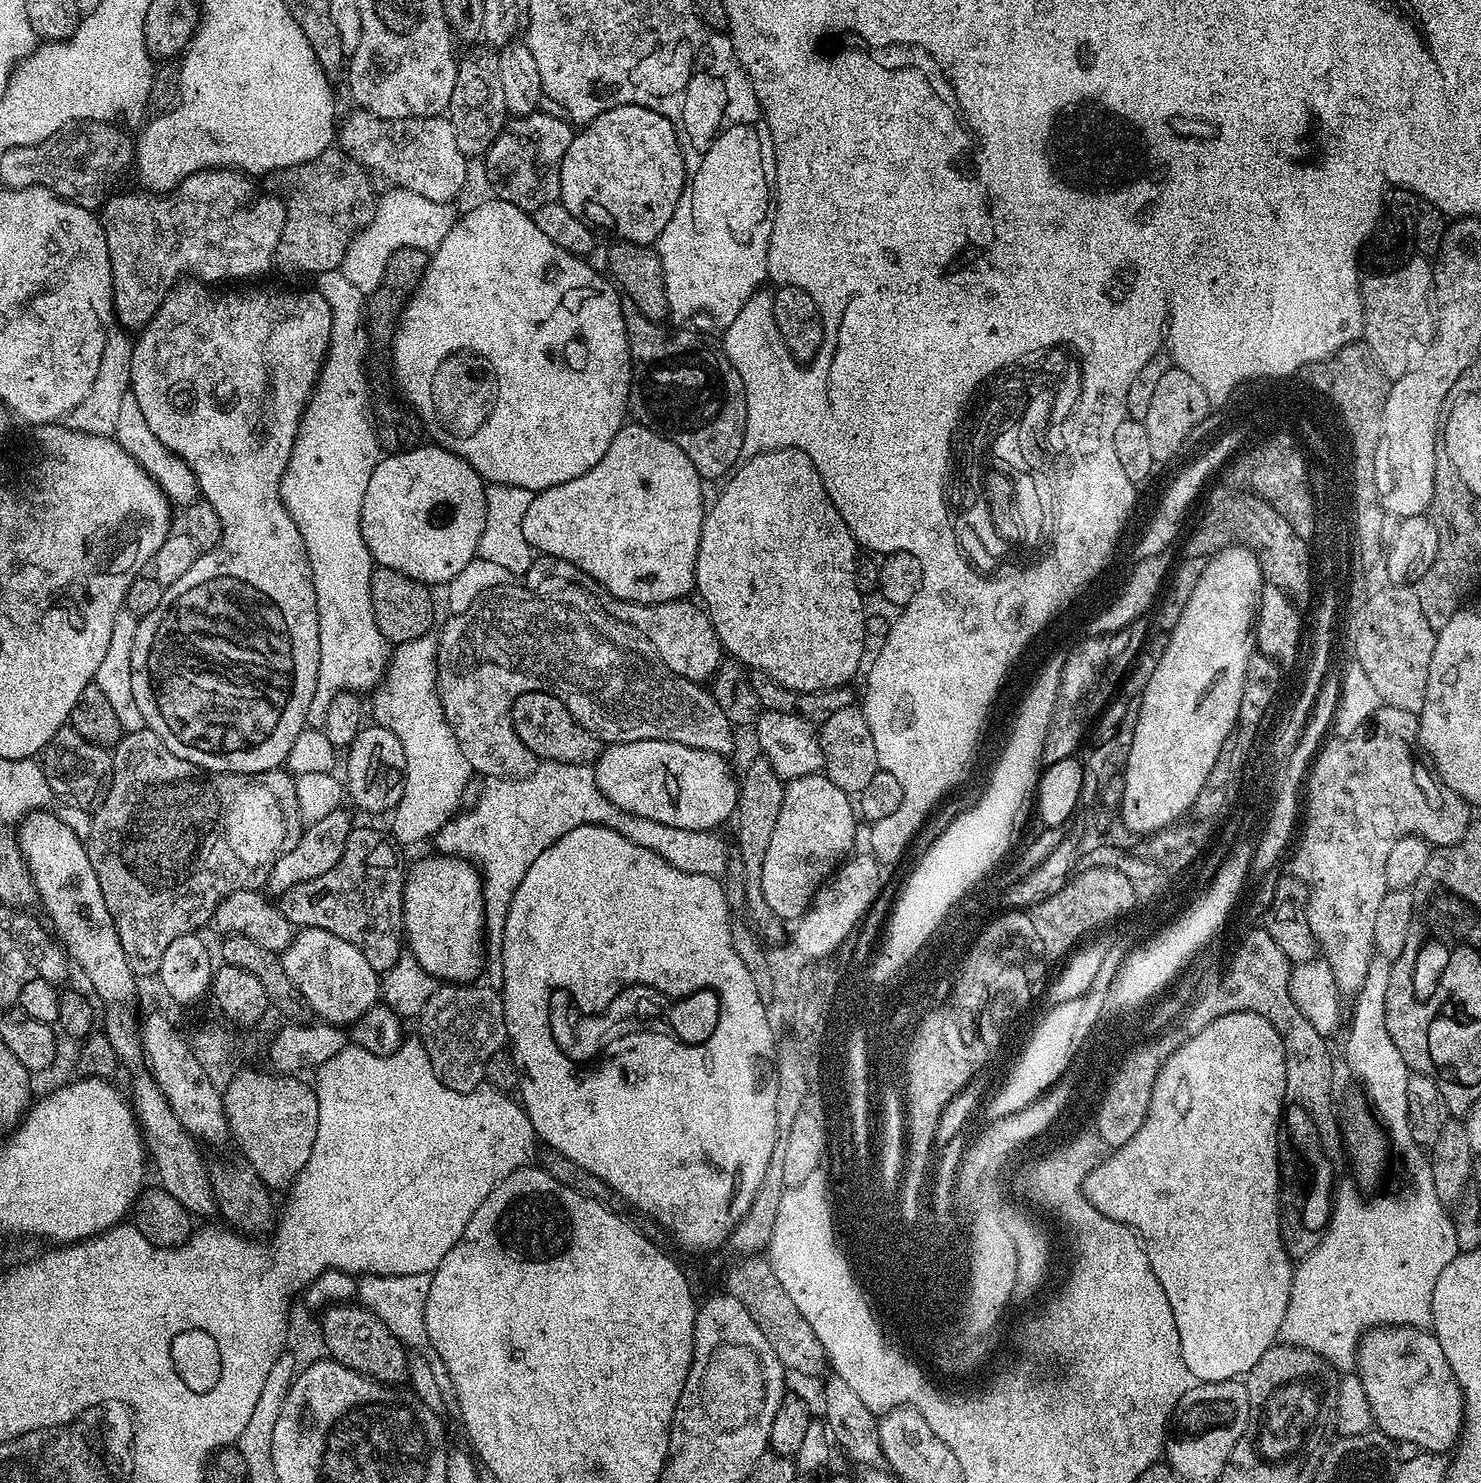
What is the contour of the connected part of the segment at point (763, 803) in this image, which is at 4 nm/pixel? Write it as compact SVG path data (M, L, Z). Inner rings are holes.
M757 758L745 770L744 776L742 772L739 786L740 802L734 813L734 825L736 824L736 844L740 847L737 848L738 854L742 858L746 878L747 911L752 912L751 923L755 925L759 935L765 941L780 942L783 936L785 939L786 928L781 920L772 913L770 906L766 906L766 898L762 898L762 862L766 858L766 849L770 847L770 838L774 838L774 825L778 823L778 814L782 814L785 781L781 780L768 760Z

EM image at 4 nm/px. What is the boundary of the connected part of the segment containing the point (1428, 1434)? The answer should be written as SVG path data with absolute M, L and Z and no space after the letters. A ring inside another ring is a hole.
M1387 1325L1382 1328L1372 1328L1365 1334L1364 1339L1359 1348L1356 1349L1356 1372L1360 1377L1363 1389L1366 1390L1366 1398L1370 1401L1370 1410L1372 1411L1372 1419L1375 1427L1383 1432L1390 1439L1408 1444L1417 1444L1417 1449L1426 1452L1447 1453L1449 1450L1457 1447L1460 1433L1464 1431L1464 1395L1460 1389L1460 1384L1454 1378L1454 1370L1450 1366L1450 1362L1446 1362L1446 1354L1442 1354L1442 1346L1438 1346L1438 1338L1431 1331L1422 1328L1411 1328L1410 1326L1394 1326Z

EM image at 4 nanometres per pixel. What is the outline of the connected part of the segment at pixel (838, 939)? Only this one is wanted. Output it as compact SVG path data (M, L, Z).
M853 855L851 859L837 867L827 883L813 896L807 912L795 921L793 928L796 929L793 932L791 929L790 932L790 940L792 936L797 950L802 954L800 956L805 961L824 961L828 957L836 956L849 937L859 929L869 906L880 893L882 883L880 867L882 867L881 861L875 855Z

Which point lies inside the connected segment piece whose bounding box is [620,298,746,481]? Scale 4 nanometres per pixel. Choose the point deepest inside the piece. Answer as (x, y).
(683, 388)

